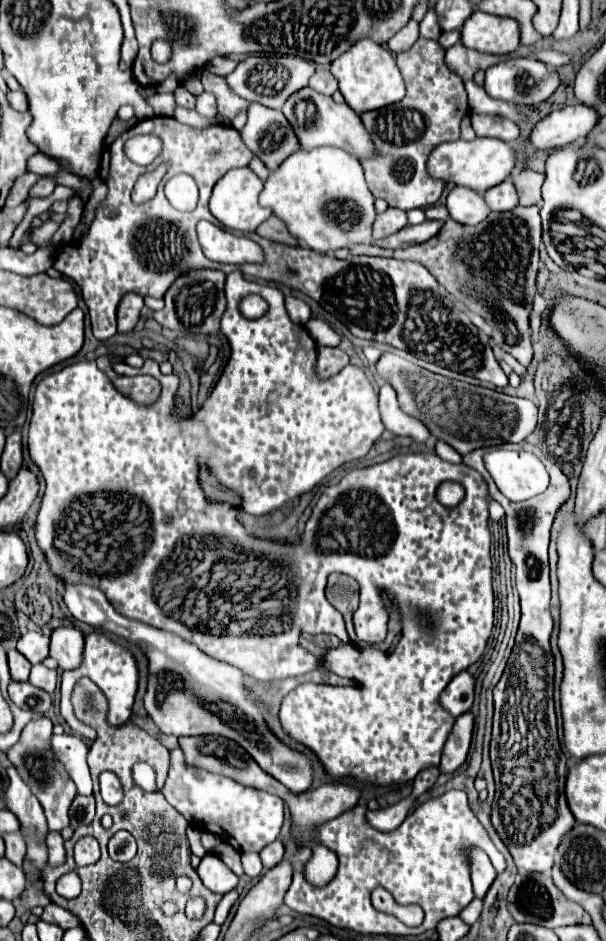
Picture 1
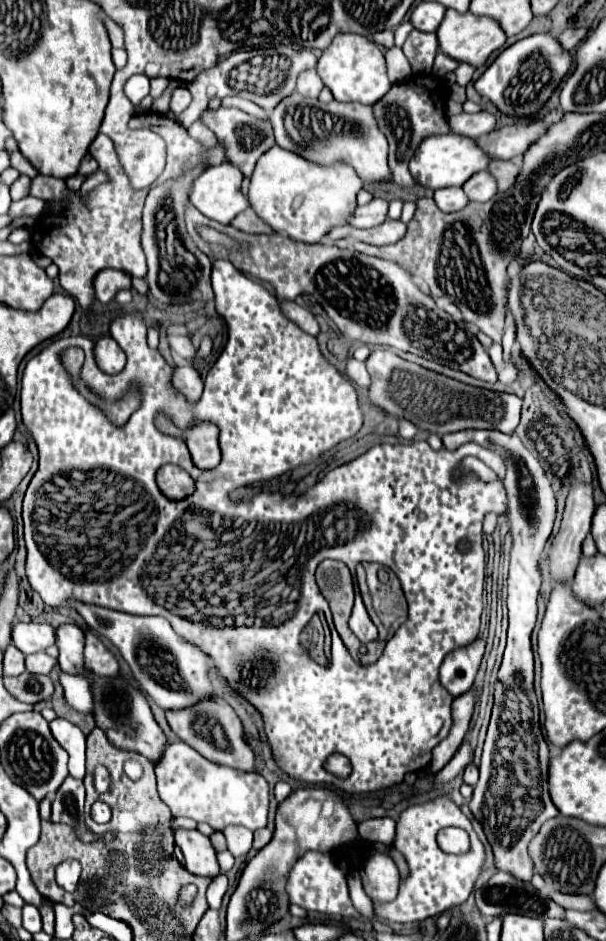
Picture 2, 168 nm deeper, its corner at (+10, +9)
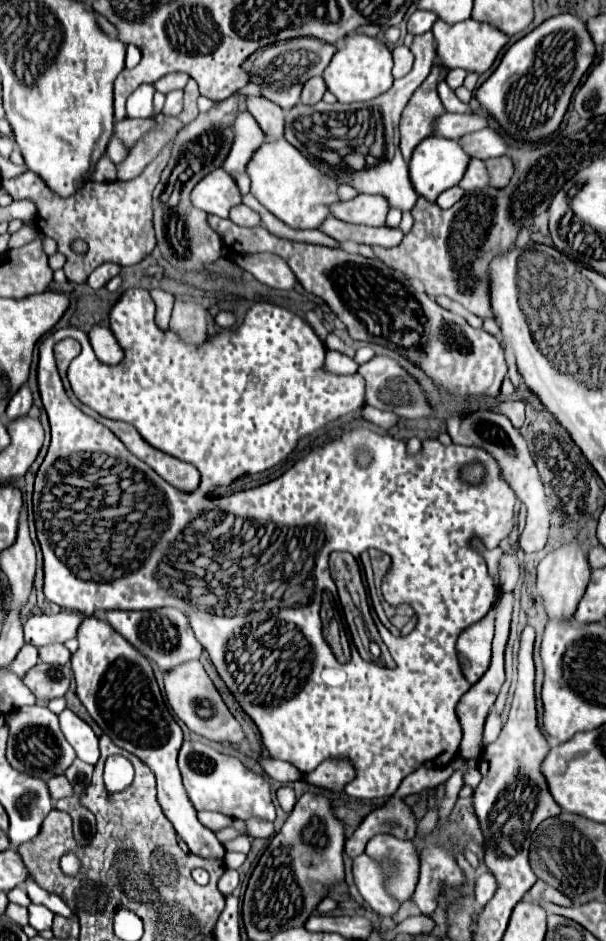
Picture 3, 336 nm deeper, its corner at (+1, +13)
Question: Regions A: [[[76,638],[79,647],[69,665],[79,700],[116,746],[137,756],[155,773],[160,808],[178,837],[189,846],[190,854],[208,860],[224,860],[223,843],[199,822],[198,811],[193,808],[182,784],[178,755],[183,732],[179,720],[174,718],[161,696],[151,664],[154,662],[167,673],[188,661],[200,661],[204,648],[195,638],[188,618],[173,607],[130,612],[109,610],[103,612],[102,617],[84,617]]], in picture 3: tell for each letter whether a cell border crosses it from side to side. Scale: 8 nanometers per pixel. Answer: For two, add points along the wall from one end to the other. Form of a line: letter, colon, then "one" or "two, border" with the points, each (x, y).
A: two, border (102, 616), (126, 640), (150, 663)

